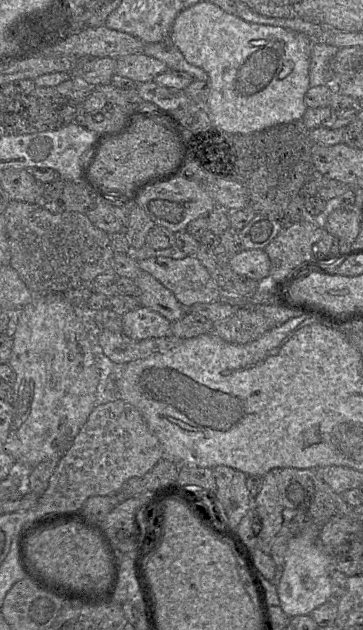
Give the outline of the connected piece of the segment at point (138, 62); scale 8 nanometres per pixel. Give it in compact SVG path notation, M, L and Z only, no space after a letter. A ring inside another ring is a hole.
M144 53L127 55L116 59L116 74L129 78L136 84L154 81L156 76L168 70L163 62Z

